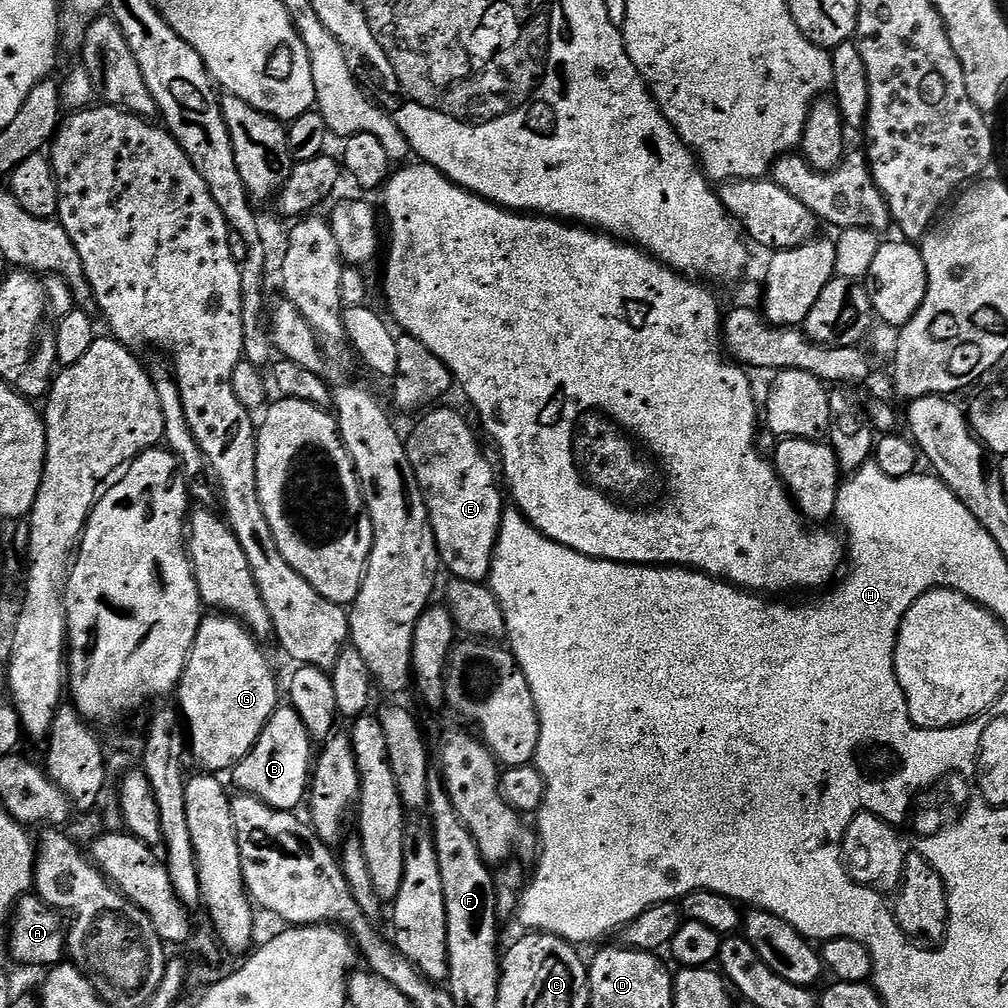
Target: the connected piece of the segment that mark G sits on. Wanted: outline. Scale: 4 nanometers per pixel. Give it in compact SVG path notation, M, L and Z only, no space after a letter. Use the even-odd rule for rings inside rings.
M228 614L214 615L218 616L205 615L201 619L196 641L188 655L188 666L184 670L182 681L182 693L185 696L182 716L190 729L191 755L192 752L196 755L197 762L204 767L201 769L212 774L224 774L224 771L227 773L246 759L248 752L257 744L263 728L276 712L280 688L276 685L276 672L272 669L267 654L256 645L255 638L243 628L244 624Z

